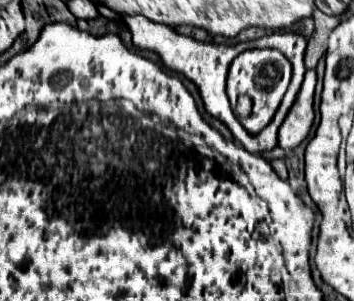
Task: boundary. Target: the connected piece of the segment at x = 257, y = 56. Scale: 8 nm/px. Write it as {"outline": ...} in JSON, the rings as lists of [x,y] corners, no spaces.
{"outline":[[[247,50],[233,60],[227,78],[227,94],[231,104],[237,104],[237,98],[245,94],[253,100],[251,116],[241,118],[241,124],[249,134],[261,132],[271,122],[273,114],[277,112],[283,100],[283,94],[287,92],[289,80],[291,80],[291,64],[279,50]]]}

